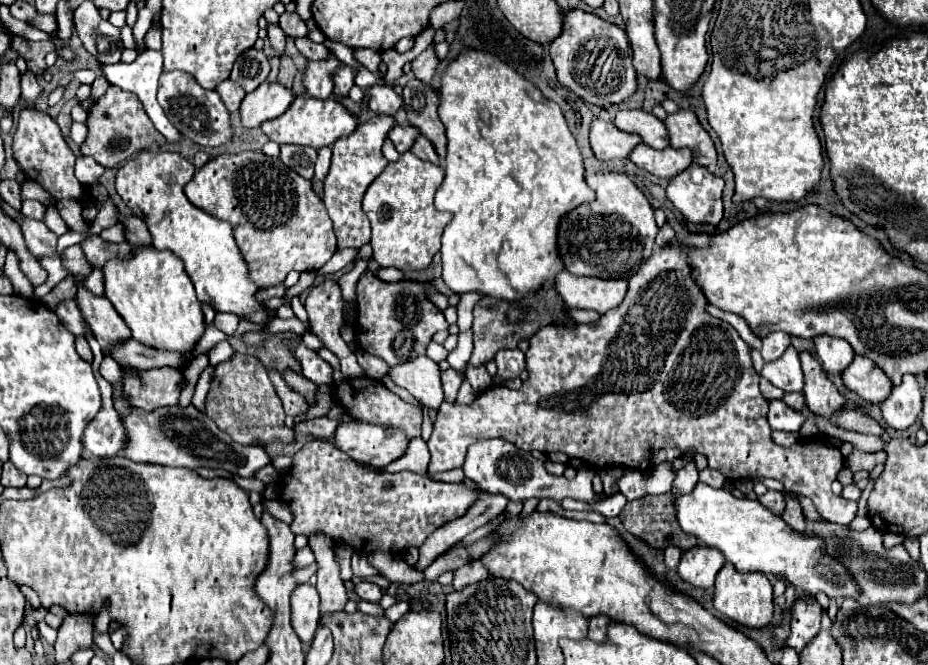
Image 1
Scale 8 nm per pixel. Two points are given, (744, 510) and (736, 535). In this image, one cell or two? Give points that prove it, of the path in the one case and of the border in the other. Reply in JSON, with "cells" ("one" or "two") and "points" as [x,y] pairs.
{"cells":"one","points":[[741,523]]}

